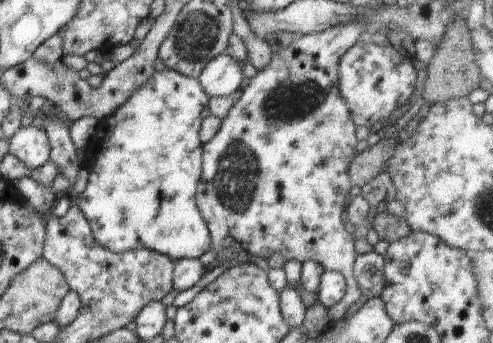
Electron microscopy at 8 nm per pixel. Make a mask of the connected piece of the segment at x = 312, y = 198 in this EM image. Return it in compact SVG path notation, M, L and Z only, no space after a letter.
M362 17L362 20L353 19L350 23L336 25L319 33L302 35L293 40L288 47L279 53L274 53L265 68L245 82L242 88L242 95L232 105L226 118L222 120L221 127L213 139L202 145L201 177L195 192L195 201L197 202L198 210L201 212L202 218L205 220L209 230L211 251L216 253L216 260L218 260L219 265L223 264L224 266L231 267L235 264L248 262L252 256L254 258L260 256L260 258L268 260L272 254L280 253L287 261L298 260L301 263L304 261L316 261L320 266L324 267L325 271L338 271L342 274L346 279L347 285L345 286L344 296L334 306L328 309L330 322L345 319L351 312L350 306L361 295L358 283L353 275L353 264L358 255L354 249L355 238L344 227L345 208L349 201L348 193L351 188L347 170L355 155L354 147L358 141L356 140L355 122L352 120L346 101L340 94L339 62L346 51L352 47L356 47L361 42L361 39L367 36L365 19Z

